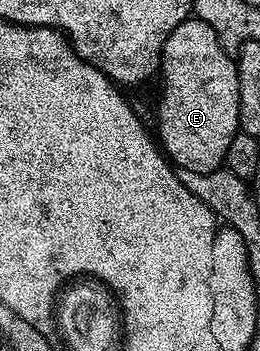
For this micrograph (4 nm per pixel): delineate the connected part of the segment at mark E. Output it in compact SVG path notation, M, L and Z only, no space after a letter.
M197 19L180 22L161 47L162 98L158 101L156 137L162 152L179 170L210 173L214 169L223 168L228 143L232 143L232 139L240 131L238 127L240 83L235 58L222 46L216 31L212 31L208 23Z

